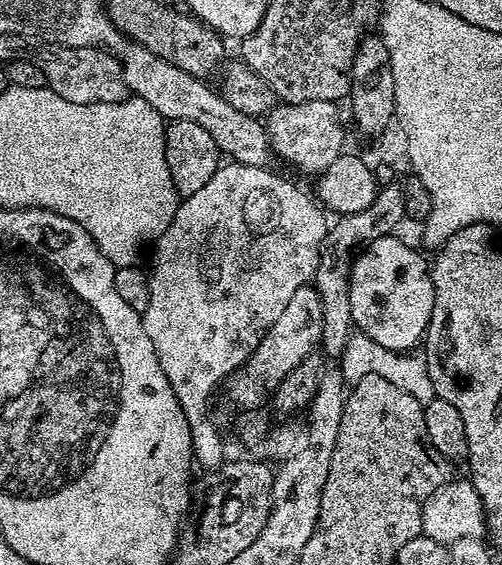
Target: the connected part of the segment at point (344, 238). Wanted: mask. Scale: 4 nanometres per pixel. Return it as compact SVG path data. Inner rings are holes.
M394 183L380 186L375 199L365 210L340 214L334 220L337 222L334 225L332 222L326 228L325 238L321 241L321 250L319 251L319 267L312 280L319 299L323 303L323 333L319 346L322 354L341 354L355 329L351 319L351 295L349 294L353 258L370 241L396 234L398 232L397 224L405 220L405 190L400 184Z

